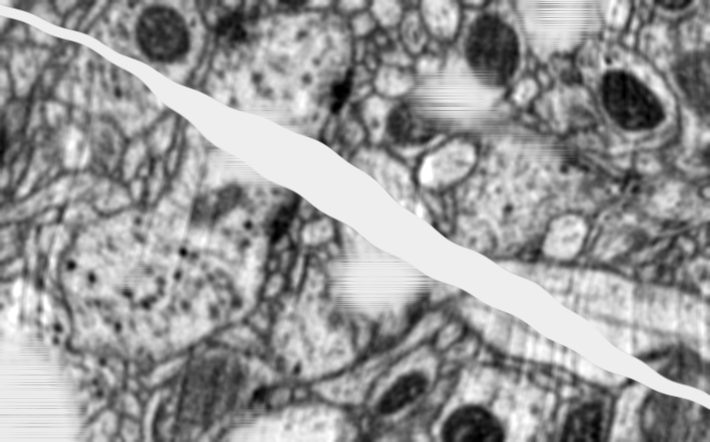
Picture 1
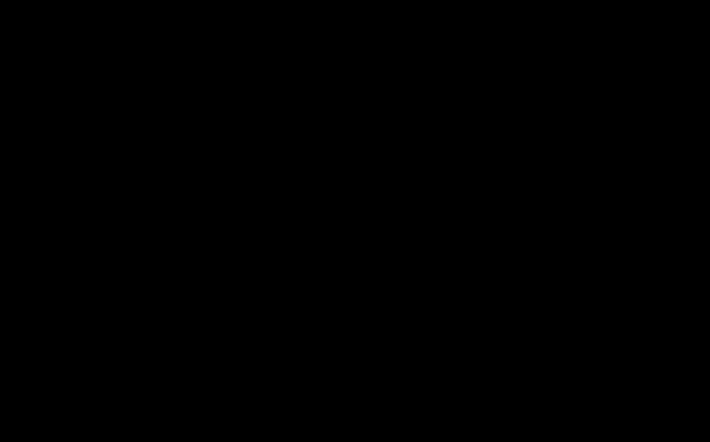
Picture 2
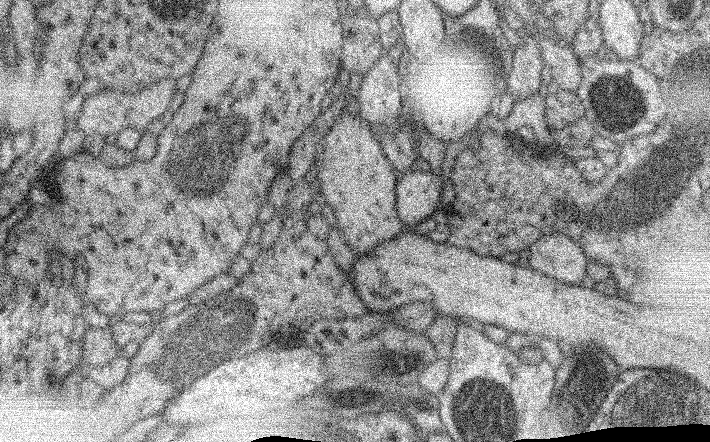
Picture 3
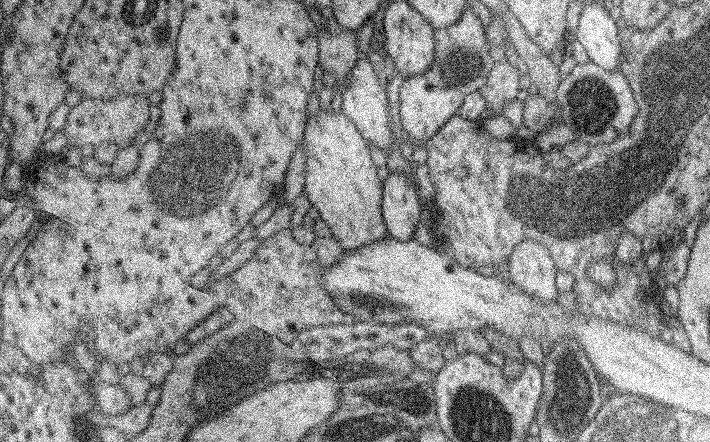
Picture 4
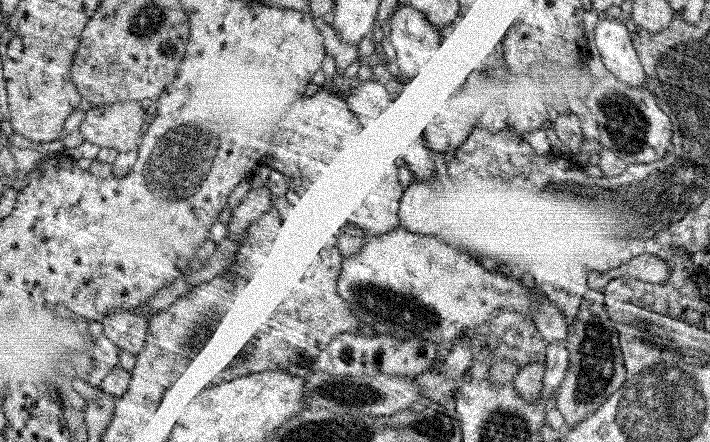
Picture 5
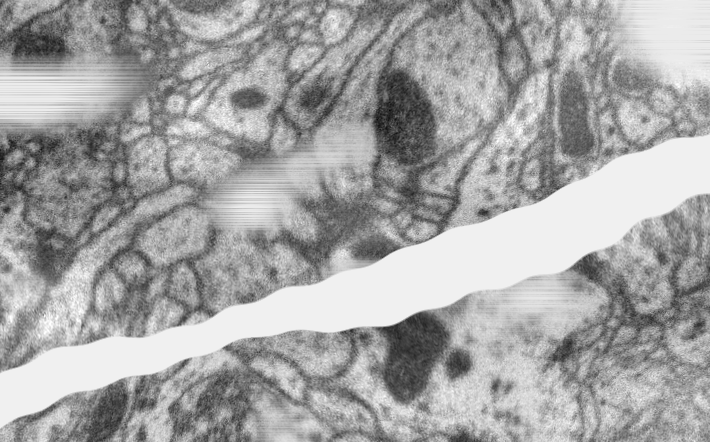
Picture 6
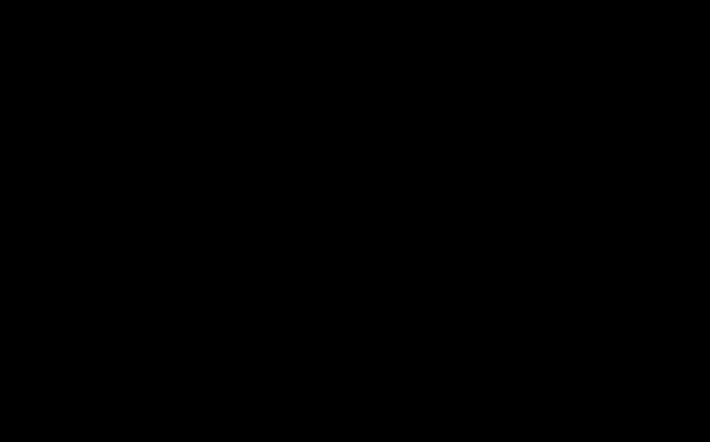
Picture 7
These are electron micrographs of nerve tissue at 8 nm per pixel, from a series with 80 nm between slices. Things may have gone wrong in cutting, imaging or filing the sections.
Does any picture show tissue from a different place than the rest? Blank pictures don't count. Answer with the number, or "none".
6

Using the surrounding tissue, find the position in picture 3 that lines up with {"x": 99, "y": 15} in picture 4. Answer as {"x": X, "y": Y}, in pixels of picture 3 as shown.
{"x": 125, "y": 0}

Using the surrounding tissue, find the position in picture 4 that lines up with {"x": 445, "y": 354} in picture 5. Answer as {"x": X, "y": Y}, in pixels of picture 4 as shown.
{"x": 427, "y": 340}

